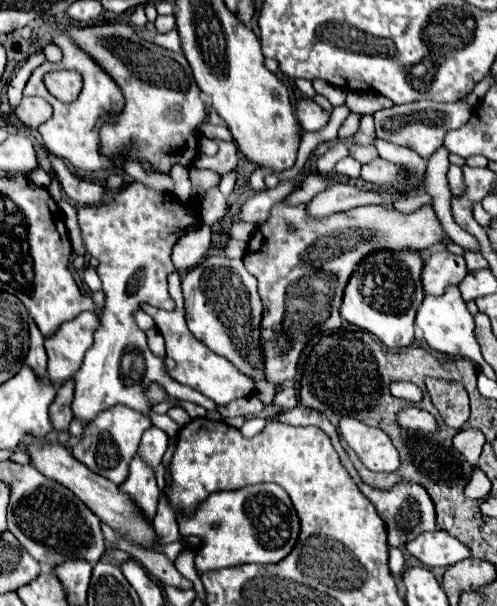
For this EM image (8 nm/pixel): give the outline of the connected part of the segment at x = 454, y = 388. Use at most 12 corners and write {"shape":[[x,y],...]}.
{"shape":[[425,380],[431,402],[449,428],[469,418],[461,384]]}

